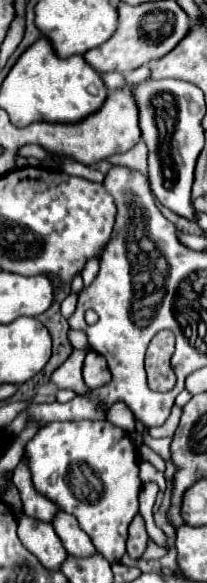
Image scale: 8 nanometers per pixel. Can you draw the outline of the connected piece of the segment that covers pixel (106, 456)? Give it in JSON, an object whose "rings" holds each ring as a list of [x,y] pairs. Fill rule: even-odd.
{"rings":[[[50,422],[44,424],[32,440],[24,446],[24,458],[28,462],[32,484],[38,494],[46,496],[50,502],[54,502],[60,510],[72,514],[80,528],[92,538],[98,552],[110,562],[120,562],[120,558],[126,552],[126,536],[128,536],[128,524],[138,514],[138,494],[142,488],[140,476],[138,476],[138,456],[136,448],[130,442],[130,436],[114,426],[112,422]]]}

